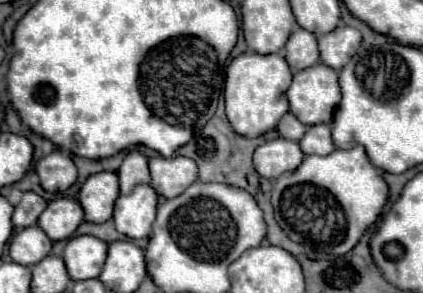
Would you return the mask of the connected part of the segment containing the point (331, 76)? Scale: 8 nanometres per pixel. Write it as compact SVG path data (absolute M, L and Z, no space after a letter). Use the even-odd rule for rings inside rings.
M316 64L312 68L304 68L294 74L290 88L286 90L286 98L290 102L290 112L306 126L312 124L330 124L334 116L334 108L340 102L338 74L326 64Z

